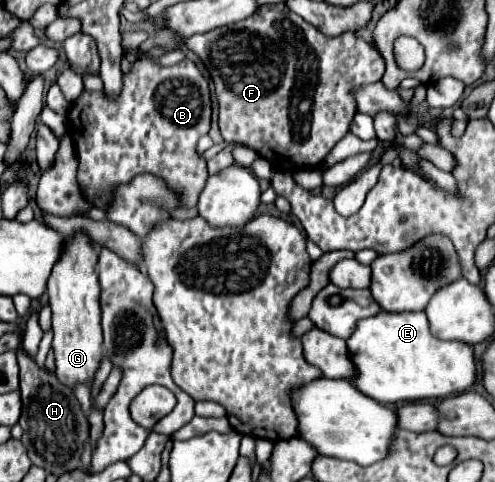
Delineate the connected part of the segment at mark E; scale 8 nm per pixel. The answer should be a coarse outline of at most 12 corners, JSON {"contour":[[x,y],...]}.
{"contour":[[424,313],[362,319],[354,385],[382,405],[446,399],[476,381],[464,341]]}

